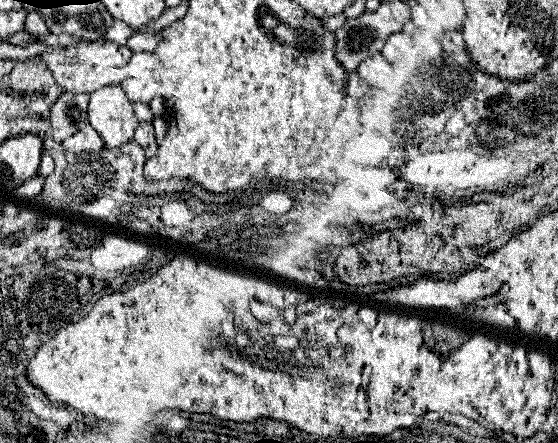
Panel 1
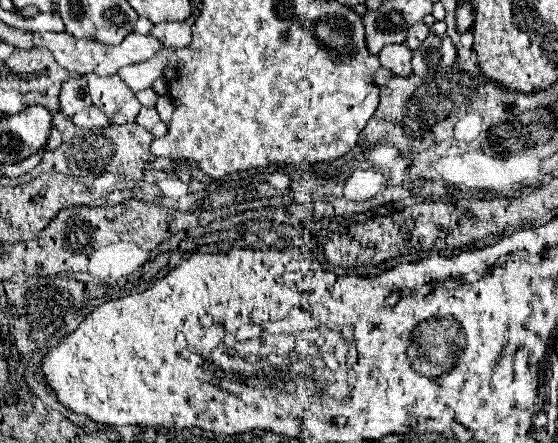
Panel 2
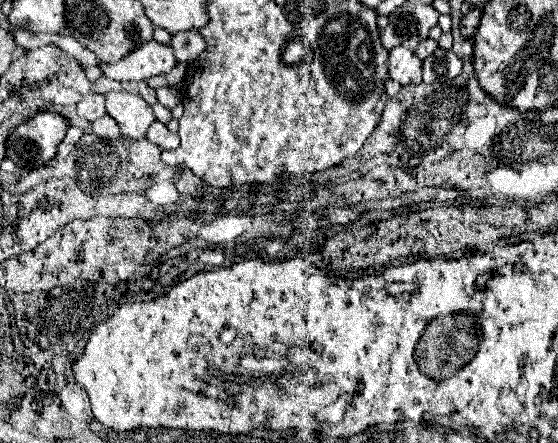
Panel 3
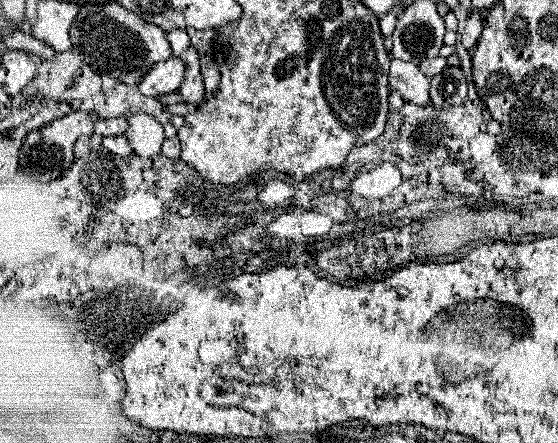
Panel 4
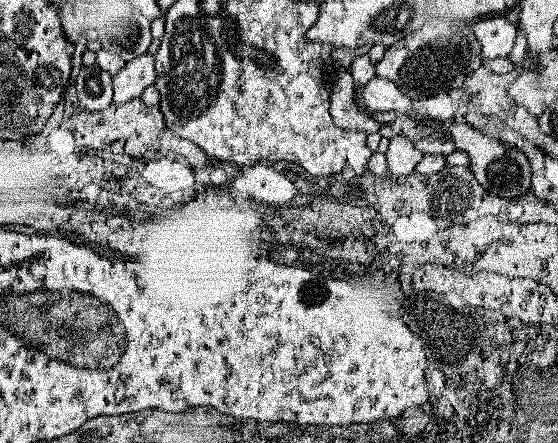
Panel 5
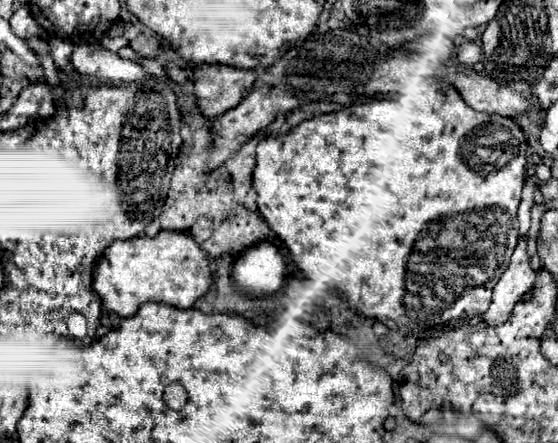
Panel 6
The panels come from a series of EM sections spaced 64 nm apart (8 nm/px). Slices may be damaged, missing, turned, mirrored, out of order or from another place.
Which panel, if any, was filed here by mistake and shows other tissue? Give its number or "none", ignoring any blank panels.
6

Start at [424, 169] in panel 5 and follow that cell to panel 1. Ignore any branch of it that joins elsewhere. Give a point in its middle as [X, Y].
[85, 140]

